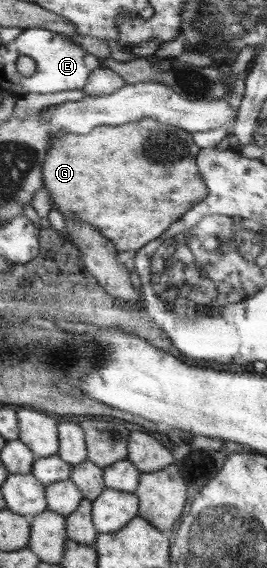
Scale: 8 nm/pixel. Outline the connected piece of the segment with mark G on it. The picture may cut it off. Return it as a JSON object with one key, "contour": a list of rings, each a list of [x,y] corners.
{"contour":[[[151,117],[123,125],[99,125],[89,133],[66,133],[58,137],[46,150],[41,167],[42,181],[51,195],[52,208],[63,213],[65,219],[75,217],[95,225],[103,237],[115,241],[118,252],[137,251],[159,237],[187,209],[201,204],[208,194],[206,183],[195,165],[200,149],[193,141],[192,132],[159,123]]]}

